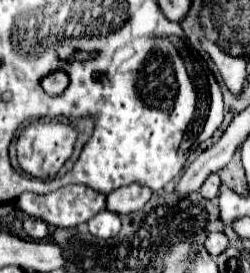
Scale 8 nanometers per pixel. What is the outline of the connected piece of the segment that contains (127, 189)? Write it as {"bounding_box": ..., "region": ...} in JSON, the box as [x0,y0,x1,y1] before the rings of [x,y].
{"bounding_box":[106,184,150,214],"region":[[[132,184],[132,186],[122,186],[106,196],[106,210],[116,212],[116,214],[130,214],[140,210],[148,200],[150,200],[150,188]]]}

